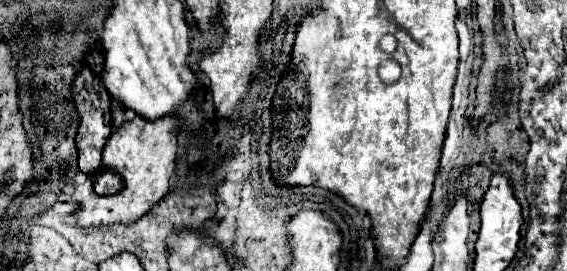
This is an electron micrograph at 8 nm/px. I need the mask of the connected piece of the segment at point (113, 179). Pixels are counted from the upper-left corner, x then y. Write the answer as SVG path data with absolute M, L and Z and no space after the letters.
M103 172L103 174L99 174L93 184L95 184L95 192L97 192L97 194L111 194L111 192L115 194L115 192L119 192L119 188L121 188L119 176L113 174L113 172Z

